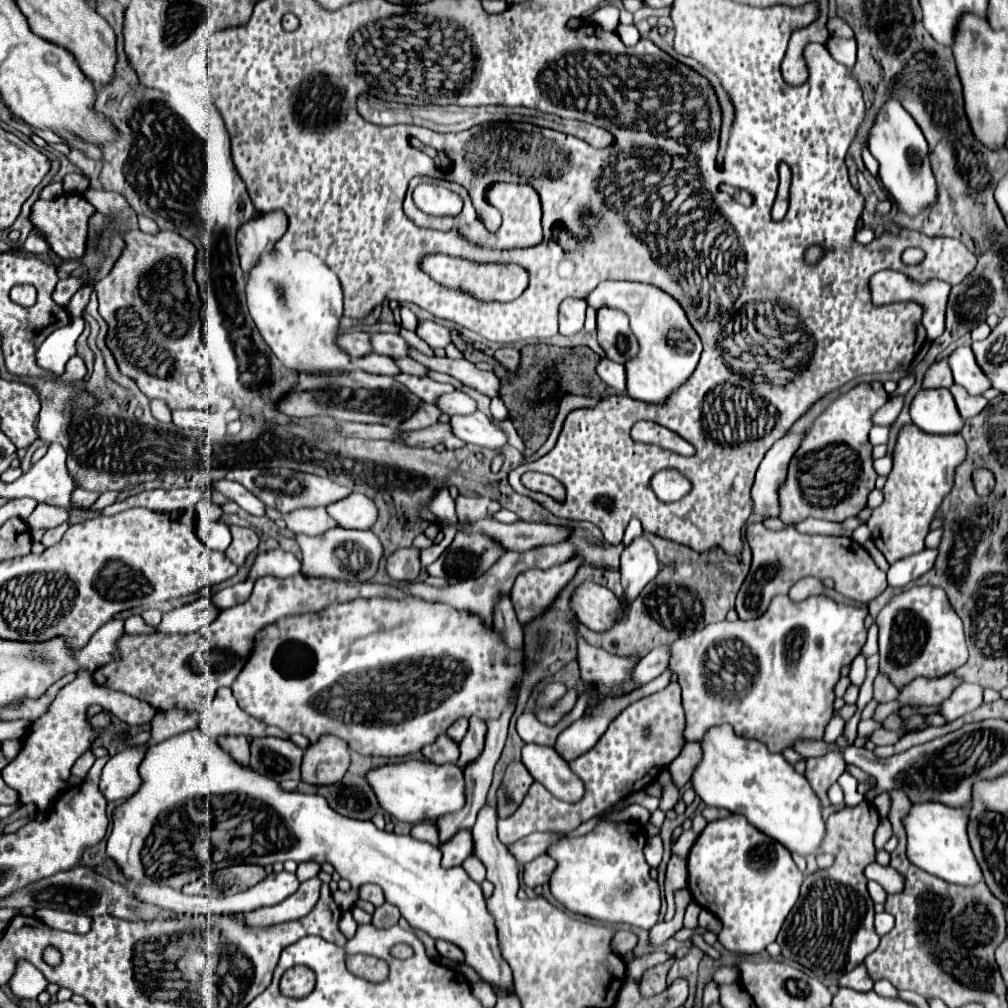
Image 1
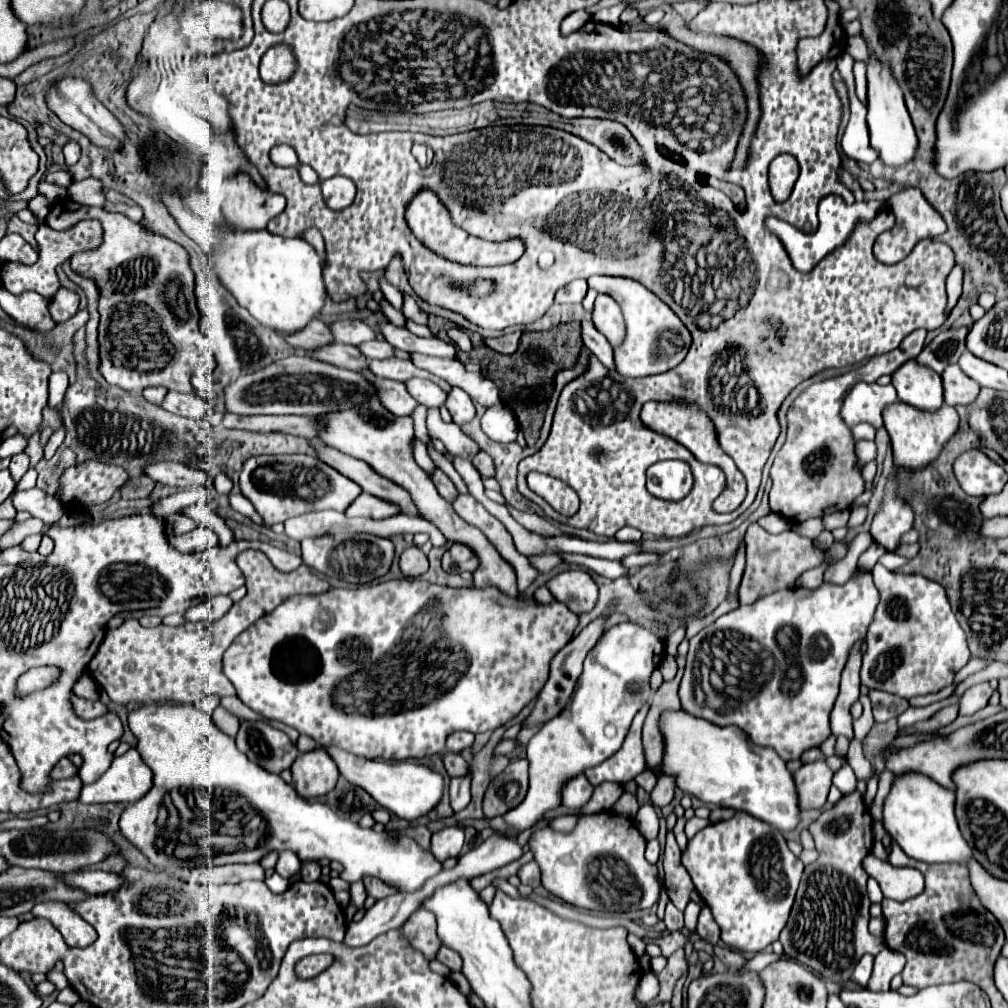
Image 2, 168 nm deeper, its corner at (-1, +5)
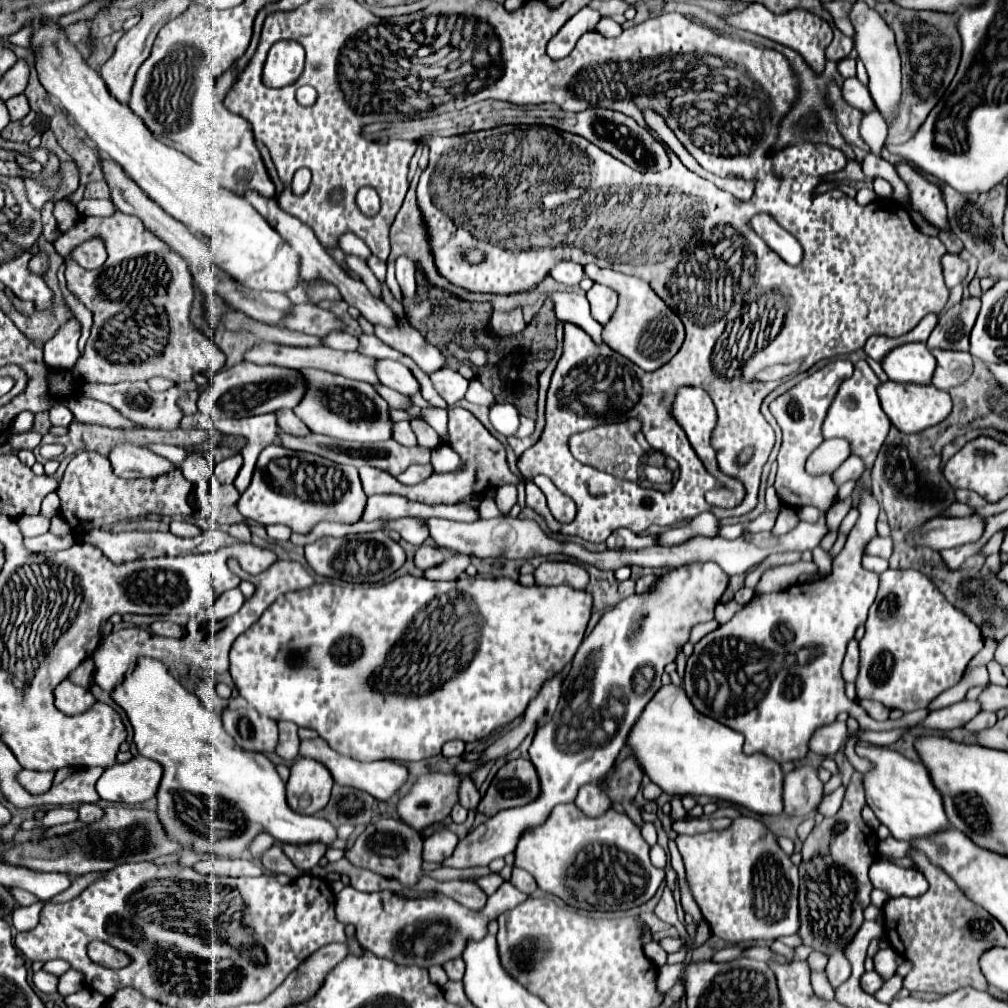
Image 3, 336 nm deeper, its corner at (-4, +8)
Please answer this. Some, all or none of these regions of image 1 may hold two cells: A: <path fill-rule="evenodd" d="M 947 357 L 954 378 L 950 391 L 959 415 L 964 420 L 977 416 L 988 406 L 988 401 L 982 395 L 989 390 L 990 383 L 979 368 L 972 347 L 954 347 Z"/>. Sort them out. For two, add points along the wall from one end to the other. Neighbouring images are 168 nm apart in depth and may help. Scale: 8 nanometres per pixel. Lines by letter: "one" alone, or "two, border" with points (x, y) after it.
A: two, border (953, 383), (962, 386), (973, 395), (981, 395)

